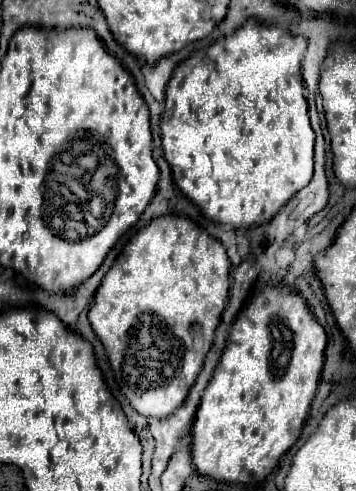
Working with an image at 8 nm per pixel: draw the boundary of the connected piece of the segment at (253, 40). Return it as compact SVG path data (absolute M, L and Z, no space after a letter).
M248 20L242 24L234 34L224 36L216 40L212 46L208 46L204 52L194 52L190 54L184 62L180 62L166 84L166 98L164 106L166 112L162 114L162 148L164 148L164 158L170 164L174 184L190 198L208 218L220 222L220 224L230 224L232 228L248 228L252 224L264 224L270 220L302 186L308 184L312 178L312 168L314 168L314 130L308 120L308 104L304 98L304 80L302 80L302 58L306 52L306 38L304 36L292 36L290 32L278 28L278 26L262 26L258 20Z

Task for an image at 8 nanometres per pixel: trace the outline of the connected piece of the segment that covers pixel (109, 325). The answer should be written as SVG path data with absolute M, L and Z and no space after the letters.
M180 214L154 218L130 238L122 254L114 260L94 294L88 318L92 330L106 348L118 386L130 406L142 416L166 418L184 402L212 346L214 330L228 302L228 288L230 260L224 246L194 220Z

